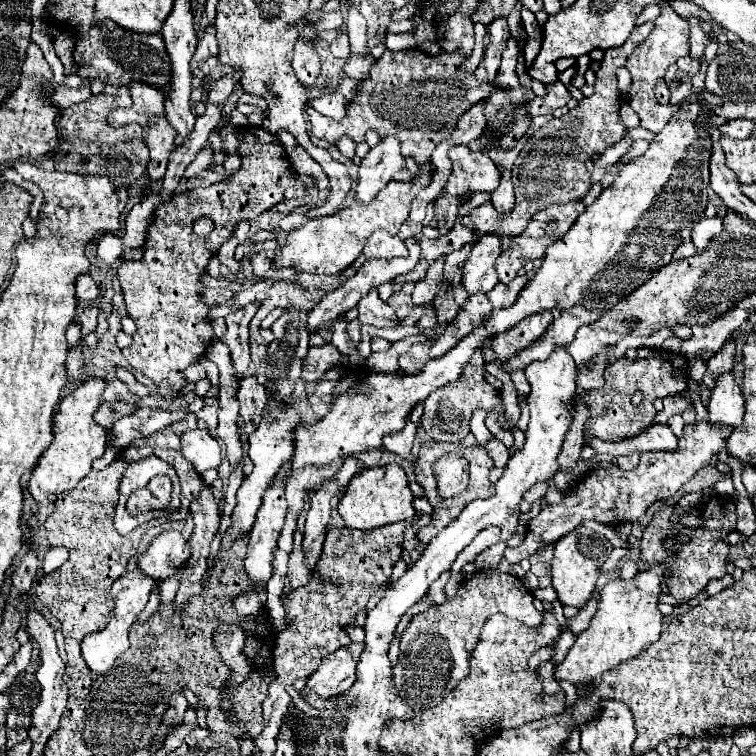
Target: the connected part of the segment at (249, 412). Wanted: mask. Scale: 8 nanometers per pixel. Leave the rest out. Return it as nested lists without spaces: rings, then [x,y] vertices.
[[[246,376],[240,380],[238,402],[240,402],[240,416],[244,418],[240,436],[248,436],[250,432],[254,432],[254,428],[258,428],[258,424],[262,420],[262,412],[268,404],[268,394],[256,382],[256,376]]]

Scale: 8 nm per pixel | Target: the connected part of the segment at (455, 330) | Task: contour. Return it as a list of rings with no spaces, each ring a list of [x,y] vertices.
[[[476,292],[476,294],[468,296],[468,300],[460,306],[458,316],[448,324],[444,334],[430,348],[430,358],[436,358],[436,356],[442,356],[444,352],[448,352],[454,344],[458,344],[458,340],[462,340],[474,328],[478,328],[482,324],[484,316],[488,316],[490,312],[492,312],[492,304],[488,302],[486,294]]]

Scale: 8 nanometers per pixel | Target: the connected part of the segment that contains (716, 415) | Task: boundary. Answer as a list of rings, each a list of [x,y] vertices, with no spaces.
[[[722,374],[708,403],[708,422],[738,428],[744,416],[744,398],[732,374]]]

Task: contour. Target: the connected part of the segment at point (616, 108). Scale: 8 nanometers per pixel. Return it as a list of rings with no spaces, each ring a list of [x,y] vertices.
[[[646,22],[642,26],[636,26],[634,32],[628,36],[626,44],[618,48],[608,48],[604,60],[600,62],[600,68],[596,72],[596,84],[594,84],[594,94],[590,98],[584,98],[578,102],[574,110],[568,110],[566,116],[562,118],[552,118],[544,128],[538,128],[522,146],[514,166],[512,166],[512,180],[514,180],[514,192],[516,192],[516,208],[510,214],[498,214],[492,204],[482,204],[478,210],[474,208],[468,216],[458,218],[454,228],[436,240],[426,238],[424,234],[416,234],[416,242],[422,246],[422,256],[416,264],[416,268],[406,274],[394,279],[396,283],[420,282],[430,264],[436,262],[436,258],[446,256],[454,250],[460,250],[468,242],[480,240],[484,234],[494,234],[498,238],[510,236],[516,238],[526,230],[526,224],[532,220],[532,216],[540,210],[544,210],[550,204],[568,204],[572,200],[582,200],[592,182],[590,182],[590,172],[584,166],[586,160],[592,160],[594,154],[602,154],[606,148],[614,146],[620,142],[626,134],[628,128],[620,120],[620,90],[616,86],[616,68],[626,64],[626,58],[634,52],[638,44],[642,44],[652,32],[654,24]]]

